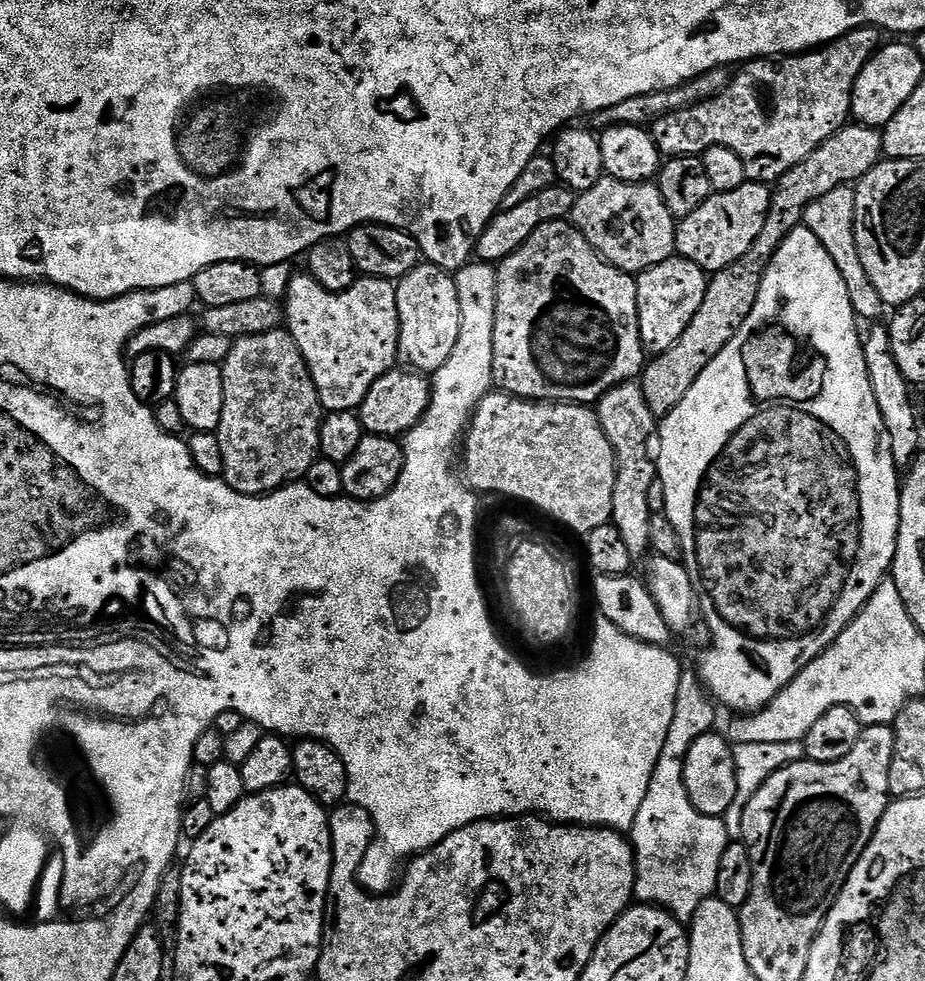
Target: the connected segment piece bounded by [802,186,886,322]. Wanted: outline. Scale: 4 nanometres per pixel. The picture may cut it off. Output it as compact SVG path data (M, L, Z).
M845 186L838 190L830 190L830 194L822 194L822 198L818 198L818 202L810 202L810 206L804 211L802 224L803 227L810 230L810 234L814 234L814 238L818 238L818 242L822 242L822 246L826 246L826 254L830 254L830 258L834 258L834 266L838 266L838 274L842 274L842 282L846 282L846 291L850 293L850 302L854 306L857 317L864 322L876 322L883 317L880 315L886 312L886 306L882 302L878 290L874 290L874 282L870 282L870 278L866 278L866 270L862 266L862 258L858 254L856 223L854 222L855 205L855 187Z

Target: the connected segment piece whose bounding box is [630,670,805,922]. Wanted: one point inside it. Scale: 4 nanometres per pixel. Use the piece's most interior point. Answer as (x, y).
(678, 849)

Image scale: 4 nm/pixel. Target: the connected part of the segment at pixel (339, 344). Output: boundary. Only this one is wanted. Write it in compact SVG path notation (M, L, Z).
M307 274L293 275L292 281L289 282L288 293L286 295L286 330L298 342L298 350L302 350L302 358L308 364L308 369L312 375L314 386L320 395L320 404L328 412L351 412L359 409L360 403L366 398L370 386L382 374L391 372L397 367L398 357L400 355L400 327L398 326L398 302L396 301L396 284L390 280L377 280L375 278L357 279L355 286L345 292L331 292L321 286L318 281Z

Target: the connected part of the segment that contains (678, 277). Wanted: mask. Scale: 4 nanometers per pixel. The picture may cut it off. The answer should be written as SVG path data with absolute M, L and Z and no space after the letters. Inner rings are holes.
M679 254L658 266L650 266L636 276L638 322L642 346L649 357L660 356L670 350L670 346L674 346L678 338L682 338L682 330L690 326L690 318L694 318L694 314L698 314L698 306L702 306L708 282L709 277L697 264Z

